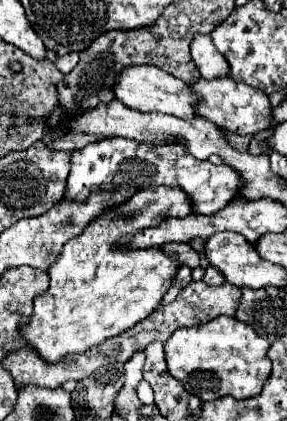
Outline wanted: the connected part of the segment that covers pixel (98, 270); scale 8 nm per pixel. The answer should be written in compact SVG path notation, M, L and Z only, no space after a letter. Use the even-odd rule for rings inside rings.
M148 187L138 191L132 199L128 199L122 207L116 207L116 217L112 215L100 215L82 231L82 235L70 239L56 265L50 267L50 289L44 297L38 297L34 301L34 315L26 327L22 327L24 339L48 361L48 363L58 363L64 355L86 351L86 347L94 347L114 335L120 335L134 327L138 321L146 319L154 307L160 305L162 297L166 295L166 289L172 285L180 263L178 259L166 255L158 247L150 249L130 249L130 239L146 229L158 225L166 217L186 217L190 213L182 211L192 211L190 197L180 189L180 187Z

